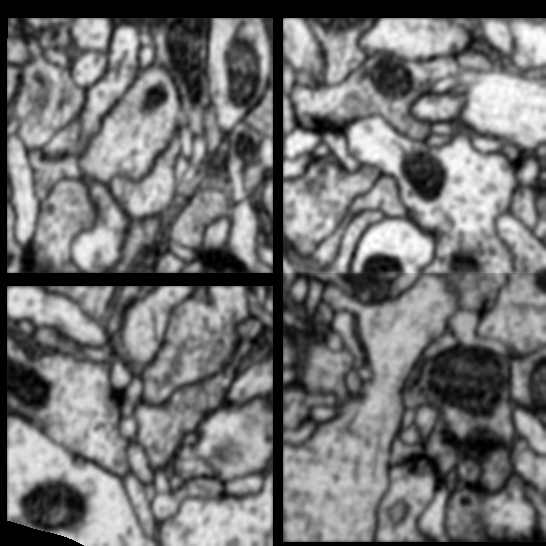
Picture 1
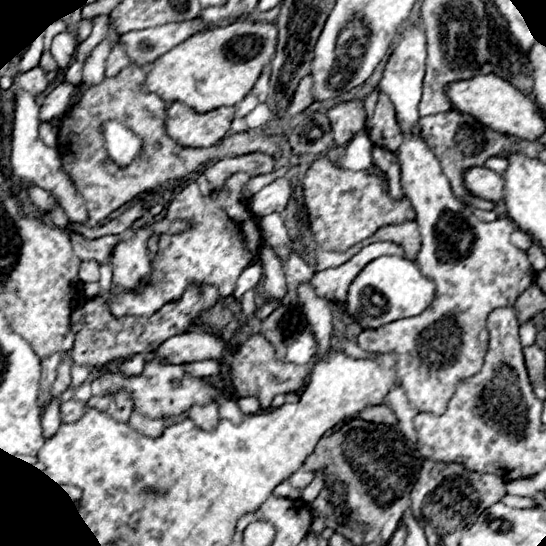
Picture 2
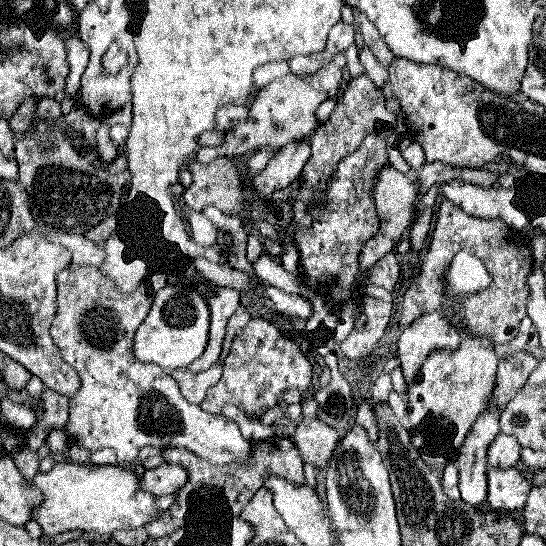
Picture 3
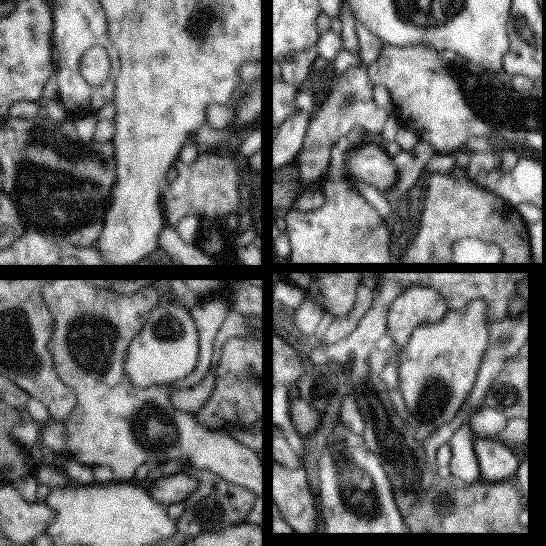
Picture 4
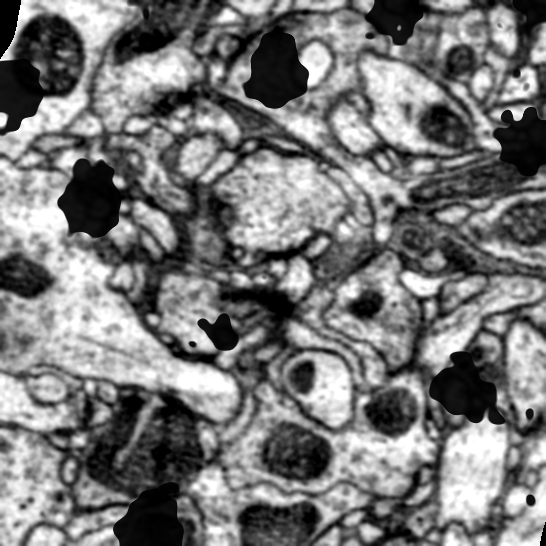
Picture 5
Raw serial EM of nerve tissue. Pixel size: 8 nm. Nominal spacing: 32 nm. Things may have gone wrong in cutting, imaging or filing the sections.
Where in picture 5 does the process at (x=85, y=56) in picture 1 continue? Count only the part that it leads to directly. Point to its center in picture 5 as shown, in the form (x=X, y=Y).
(x=481, y=83)

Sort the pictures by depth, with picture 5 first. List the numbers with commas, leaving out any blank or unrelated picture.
5, 4, 2, 3, 1

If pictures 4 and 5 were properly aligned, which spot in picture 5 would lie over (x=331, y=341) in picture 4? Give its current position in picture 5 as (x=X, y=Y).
(x=369, y=217)

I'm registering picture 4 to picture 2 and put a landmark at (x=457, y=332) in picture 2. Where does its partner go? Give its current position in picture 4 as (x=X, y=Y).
(x=87, y=362)

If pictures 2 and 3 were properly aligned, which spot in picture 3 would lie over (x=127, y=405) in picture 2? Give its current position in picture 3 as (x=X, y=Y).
(x=301, y=78)

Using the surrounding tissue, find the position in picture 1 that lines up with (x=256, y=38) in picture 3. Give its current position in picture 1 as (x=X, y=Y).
(x=250, y=519)

